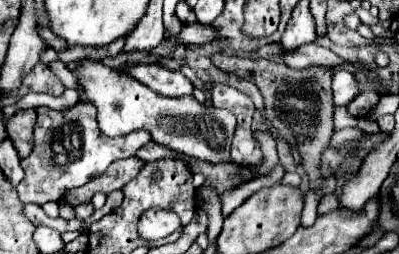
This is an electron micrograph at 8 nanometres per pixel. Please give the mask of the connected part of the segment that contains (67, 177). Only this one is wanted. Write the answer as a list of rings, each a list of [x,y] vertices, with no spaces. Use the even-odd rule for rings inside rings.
[[[81,101],[67,111],[55,111],[49,107],[37,109],[37,125],[35,125],[35,147],[29,157],[21,161],[25,177],[21,185],[17,185],[19,199],[23,203],[47,203],[59,201],[65,189],[81,187],[89,179],[101,175],[111,161],[133,157],[135,151],[151,141],[151,133],[141,129],[129,133],[121,139],[105,137],[97,125],[97,107],[91,101]]]

